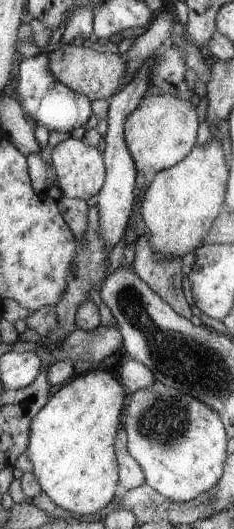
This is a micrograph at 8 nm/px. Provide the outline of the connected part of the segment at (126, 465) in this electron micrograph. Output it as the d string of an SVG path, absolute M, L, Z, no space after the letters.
M119 428L114 446L117 452L117 466L119 466L119 486L123 492L139 488L146 483L144 469L136 461L136 457L128 451L127 435L126 430Z

